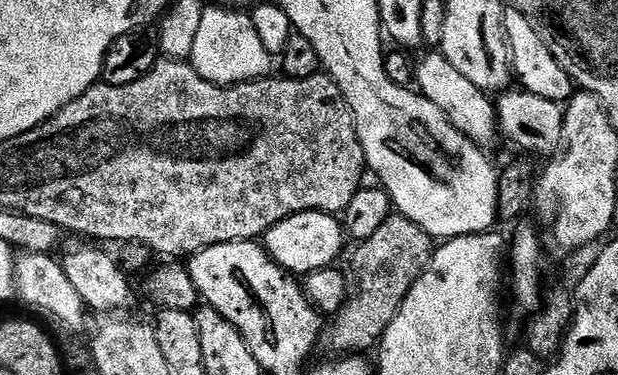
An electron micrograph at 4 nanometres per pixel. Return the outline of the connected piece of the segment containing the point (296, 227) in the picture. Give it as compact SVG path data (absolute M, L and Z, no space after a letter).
M307 210L298 212L278 224L274 224L262 236L262 245L268 257L292 276L312 274L333 265L344 250L346 235L341 219L335 214Z

